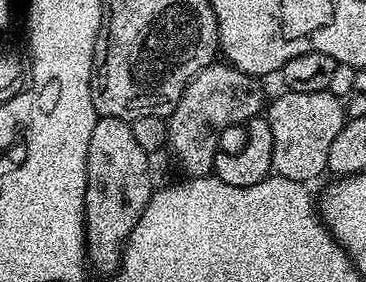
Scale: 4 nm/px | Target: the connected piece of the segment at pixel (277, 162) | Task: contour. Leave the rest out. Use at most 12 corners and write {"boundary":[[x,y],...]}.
{"boundary":[[281,91],[267,120],[273,173],[313,183],[345,126],[342,98]]}

